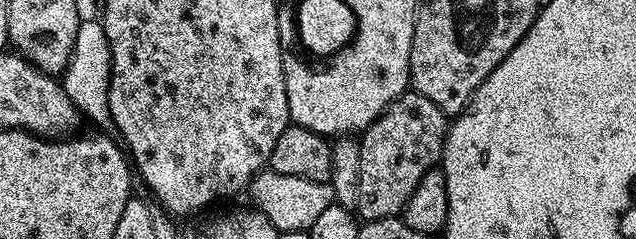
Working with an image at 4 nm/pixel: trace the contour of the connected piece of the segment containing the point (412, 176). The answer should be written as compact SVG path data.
M407 90L403 96L393 100L368 125L358 140L360 146L360 190L358 191L360 202L356 212L363 221L383 220L401 213L408 198L412 198L416 186L420 186L420 178L424 178L424 174L428 174L433 168L439 167L446 141L447 127L448 118L442 113L440 106L436 106L436 102L428 102L428 98L424 98L424 94L413 90Z

